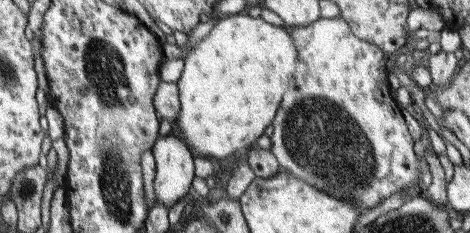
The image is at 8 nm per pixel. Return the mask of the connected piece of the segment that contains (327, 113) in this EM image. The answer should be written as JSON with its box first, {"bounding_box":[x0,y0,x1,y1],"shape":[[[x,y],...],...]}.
{"bounding_box":[270,17,419,210],"shape":[[[341,17],[320,18],[308,26],[287,27],[287,31],[290,34],[290,38],[292,38],[292,42],[294,42],[294,46],[296,46],[296,50],[298,50],[299,62],[296,64],[292,82],[290,82],[292,88],[288,88],[290,92],[283,96],[283,102],[280,103],[278,114],[274,117],[272,124],[274,132],[270,138],[272,140],[270,152],[276,156],[282,168],[290,171],[299,179],[305,180],[308,184],[313,185],[314,188],[320,189],[322,192],[328,192],[330,196],[337,199],[346,199],[355,205],[362,205],[365,210],[374,208],[393,194],[409,191],[416,185],[419,176],[418,163],[413,150],[416,142],[411,138],[402,110],[400,110],[397,101],[390,93],[391,89],[387,82],[389,61],[384,58],[384,52],[378,46],[358,39],[352,33],[350,26]]]}

